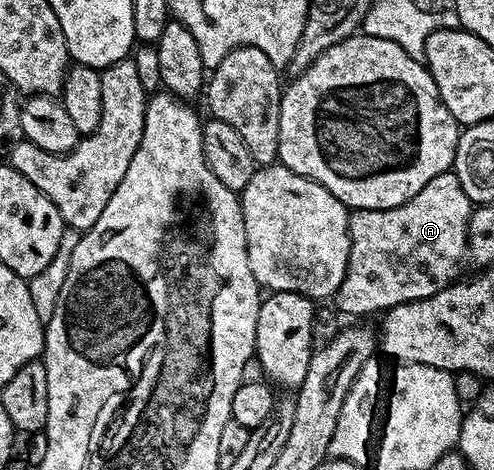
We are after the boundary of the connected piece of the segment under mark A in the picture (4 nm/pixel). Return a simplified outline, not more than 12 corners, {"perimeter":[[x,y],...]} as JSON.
{"perimeter":[[454,172],[351,210],[340,315],[441,292],[473,204]]}

